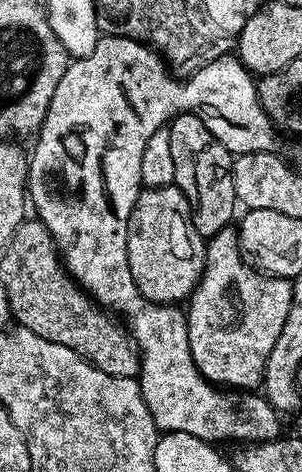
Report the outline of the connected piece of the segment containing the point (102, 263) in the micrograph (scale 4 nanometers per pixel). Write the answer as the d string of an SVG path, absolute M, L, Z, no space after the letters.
M103 35L99 39L95 49L92 50L87 57L71 59L64 70L64 78L60 78L60 86L56 86L56 94L52 94L52 102L48 106L48 114L44 118L41 128L36 133L36 141L34 152L28 156L28 200L36 211L37 219L41 220L42 225L54 235L54 241L58 247L58 254L62 258L62 263L67 272L74 277L74 281L81 286L84 291L89 294L99 306L109 310L111 313L117 314L124 321L129 333L134 337L134 343L138 345L138 355L142 358L142 367L140 369L140 383L142 393L144 394L144 402L148 406L148 414L152 414L154 425L158 427L159 433L168 432L187 432L201 440L209 440L211 442L219 442L218 440L238 440L243 445L257 444L259 441L275 440L283 435L280 414L269 402L266 401L265 395L259 394L254 390L227 390L217 384L210 383L200 374L200 370L196 366L196 362L192 362L192 350L188 346L188 326L186 325L185 315L178 314L173 316L171 305L157 304L151 300L146 300L138 294L136 282L132 282L132 270L128 270L128 222L132 210L136 206L136 198L140 189L143 187L140 178L140 158L144 155L144 146L148 146L148 138L152 138L152 134L156 134L156 130L160 130L180 112L195 112L200 118L200 122L204 122L204 126L208 126L210 133L216 138L216 142L220 142L220 146L224 146L234 156L243 156L244 154L252 154L253 152L273 152L274 135L276 129L274 124L268 118L268 114L263 110L262 103L258 97L258 86L255 77L243 66L241 60L233 55L226 56L223 60L214 60L211 64L203 66L199 72L191 74L187 80L177 80L175 73L171 71L165 60L154 51L153 48L145 43L137 40L129 40L127 36L111 36Z

